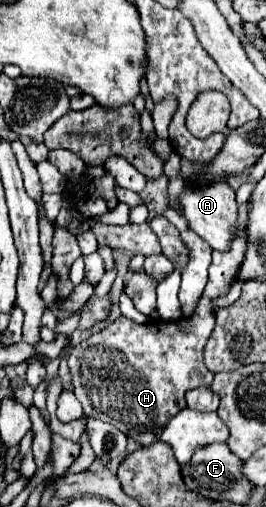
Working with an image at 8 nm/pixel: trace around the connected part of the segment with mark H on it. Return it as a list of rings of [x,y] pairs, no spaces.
[[[249,201],[238,208],[238,220],[235,227],[235,235],[231,239],[231,245],[227,251],[213,251],[213,263],[209,267],[209,283],[203,291],[203,297],[191,317],[183,317],[179,321],[149,321],[143,325],[137,325],[135,321],[121,317],[113,321],[109,327],[105,327],[99,333],[93,333],[89,339],[73,345],[67,355],[67,365],[71,371],[71,383],[73,393],[83,405],[83,413],[107,423],[119,423],[119,429],[139,443],[139,445],[151,445],[159,439],[159,429],[175,415],[179,409],[185,407],[185,393],[193,387],[209,387],[213,381],[213,373],[203,363],[203,347],[207,339],[213,333],[215,317],[209,311],[211,301],[223,293],[227,293],[235,279],[235,269],[239,269],[239,261],[243,261],[243,249],[247,247],[244,230],[248,223]]]

